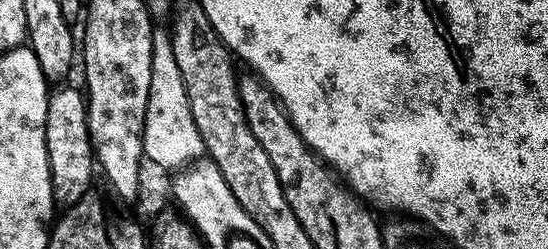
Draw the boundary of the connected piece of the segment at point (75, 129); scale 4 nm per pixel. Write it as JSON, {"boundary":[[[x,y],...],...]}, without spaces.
{"boundary":[[[58,84],[49,91],[46,113],[46,147],[54,201],[65,208],[76,204],[85,194],[91,193],[90,181],[96,178],[96,159],[88,132],[86,96],[81,89],[70,84]]]}

